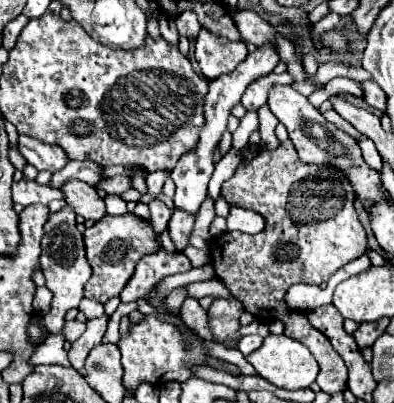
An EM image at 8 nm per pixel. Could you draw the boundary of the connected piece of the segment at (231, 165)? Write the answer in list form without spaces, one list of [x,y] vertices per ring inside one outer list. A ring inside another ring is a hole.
[[[231,149],[231,151],[215,165],[215,173],[213,173],[211,181],[209,181],[209,195],[211,195],[213,199],[219,195],[223,181],[227,181],[227,179],[237,171],[239,165],[241,165],[241,151],[237,151],[237,149]]]

